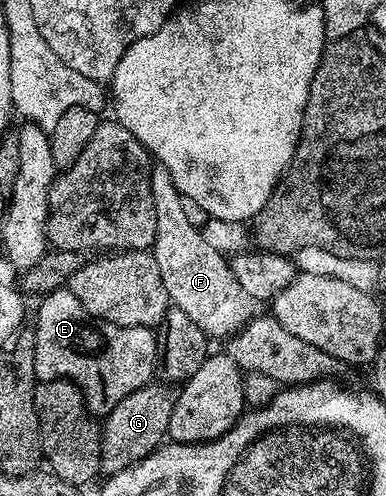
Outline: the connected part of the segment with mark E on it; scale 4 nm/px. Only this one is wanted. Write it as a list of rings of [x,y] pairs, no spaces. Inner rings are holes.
[[[69,288],[52,290],[42,295],[39,315],[35,318],[35,377],[39,382],[52,382],[66,378],[83,391],[84,397],[96,411],[106,411],[117,405],[125,396],[137,392],[137,388],[148,385],[157,374],[157,363],[161,358],[161,342],[156,331],[149,326],[118,326],[101,322],[85,312],[81,300],[73,296]]]

